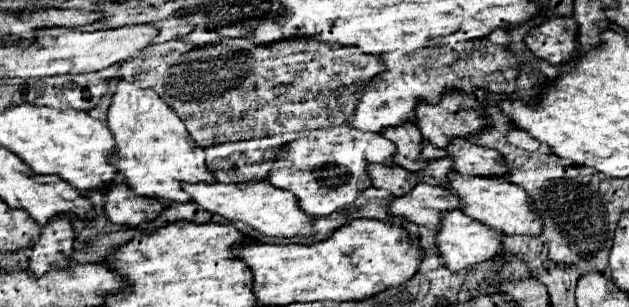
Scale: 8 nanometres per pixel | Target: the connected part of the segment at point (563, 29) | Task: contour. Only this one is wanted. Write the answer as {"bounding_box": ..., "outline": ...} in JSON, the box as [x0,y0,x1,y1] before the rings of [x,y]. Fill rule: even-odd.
{"bounding_box":[524,16,578,66],"outline":[[[550,16],[532,28],[524,42],[534,56],[560,66],[576,56],[576,32],[578,24],[572,16]]]}

